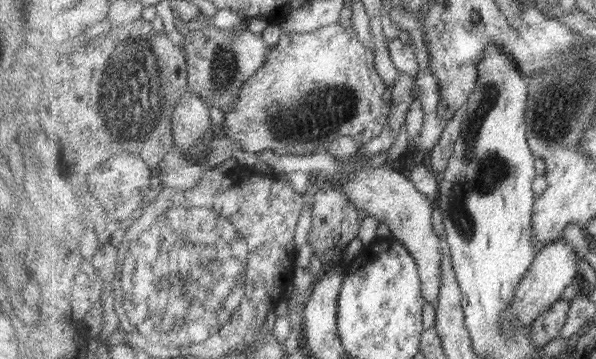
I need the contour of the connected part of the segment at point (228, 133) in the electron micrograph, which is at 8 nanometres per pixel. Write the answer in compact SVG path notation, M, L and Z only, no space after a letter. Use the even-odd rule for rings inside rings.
M340 21L336 24L324 26L322 29L310 33L282 32L279 41L272 46L267 53L267 59L264 65L260 67L258 73L254 75L242 88L236 98L232 108L225 113L224 123L217 127L218 136L236 139L241 150L244 152L260 154L263 151L270 150L272 153L280 155L308 156L326 151L334 139L340 137L351 137L358 144L370 143L372 139L379 137L385 130L389 122L389 114L392 111L393 89L388 87L384 79L380 77L378 69L375 68L375 53L372 52L356 35L352 26L343 26Z

